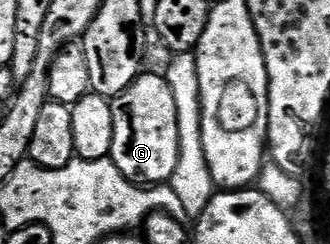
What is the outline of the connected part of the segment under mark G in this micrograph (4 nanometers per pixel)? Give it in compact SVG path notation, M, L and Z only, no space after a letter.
M140 73L125 92L110 99L113 112L113 144L109 155L112 162L131 183L141 187L170 183L179 163L179 133L177 132L177 104L173 101L173 88L169 88L166 78Z

